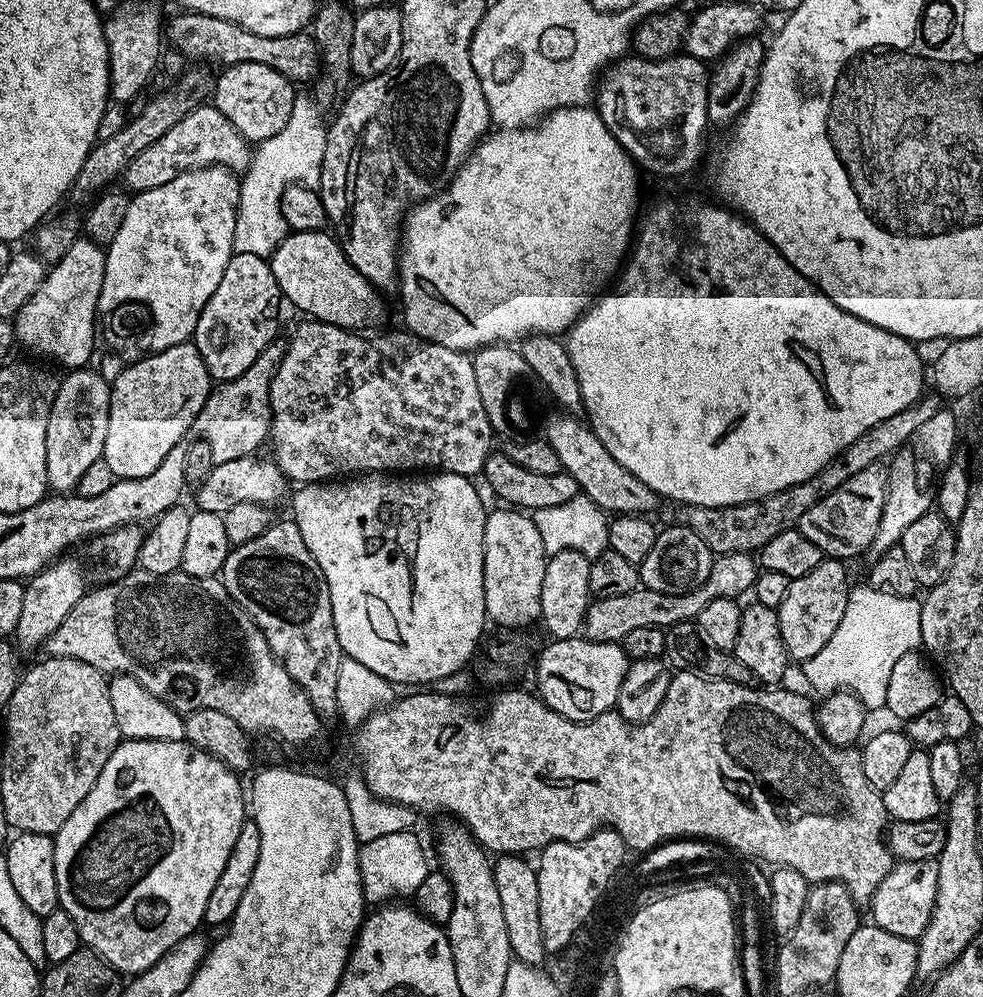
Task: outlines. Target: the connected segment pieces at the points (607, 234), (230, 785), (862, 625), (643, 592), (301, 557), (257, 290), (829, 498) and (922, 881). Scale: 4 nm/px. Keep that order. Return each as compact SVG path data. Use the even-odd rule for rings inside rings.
M595 107L557 108L535 126L500 128L494 132L485 135L472 149L471 156L456 171L456 176L444 191L423 200L407 213L407 251L403 253L398 264L399 275L403 277L399 281L398 292L404 295L406 303L416 304L416 317L412 320L413 325L411 324L416 335L430 342L438 342L438 346L469 354L475 353L478 348L485 348L488 344L520 342L533 333L552 337L567 333L568 329L592 307L597 293L621 271L634 240L634 225L638 220L636 207L640 204L640 180L636 177L638 165L614 138L614 134L610 134Z
M124 740L110 754L106 766L102 766L102 774L98 774L98 782L78 802L78 810L66 818L66 822L56 832L54 837L54 874L58 878L58 898L60 907L74 918L74 926L78 926L80 943L85 949L98 953L101 958L117 972L131 978L140 972L145 972L162 954L170 951L178 942L182 942L192 932L201 927L206 910L206 902L214 891L214 885L222 875L222 869L230 859L230 850L234 850L242 826L246 822L246 792L240 789L241 777L232 769L227 768L218 758L206 754L200 748L195 748L187 740L166 742L165 740Z
M861 584L861 586L851 587L849 589L848 600L846 604L846 613L842 616L842 621L839 622L837 630L831 635L830 642L826 644L814 656L808 660L803 661L802 668L804 668L804 676L807 682L822 696L827 696L833 692L849 691L860 699L865 709L871 710L871 708L881 708L886 706L888 682L890 682L890 675L892 669L899 658L902 658L904 654L912 651L917 651L921 645L921 601L917 597L898 596L892 594L883 594L882 591L876 591L869 587L867 584Z
M726 552L717 555L712 561L710 578L702 582L692 592L683 592L677 596L667 596L658 590L650 590L643 586L630 594L618 594L618 598L596 598L585 610L582 632L589 640L623 642L630 630L638 630L638 626L671 626L695 621L698 610L704 609L714 598L740 598L744 591L755 585L758 575L758 560L751 552Z
M273 522L252 541L233 547L222 573L222 588L262 630L270 650L306 693L316 711L336 712L338 666L342 659L330 590L318 562L310 554L294 522Z
M233 254L230 262L226 262L218 290L214 290L210 302L206 302L200 311L194 333L196 349L202 354L202 362L206 362L206 370L213 381L233 380L254 366L258 354L262 354L262 350L266 350L266 346L277 339L276 323L280 320L280 304L282 305L280 287L272 273L271 263L258 254Z
M883 463L866 466L854 478L846 478L836 492L826 494L826 498L819 500L806 514L802 514L798 530L818 550L822 550L825 557L851 561L851 556L859 552L867 553L874 536L878 531L878 524L882 519L883 506L886 502L888 488L888 470Z
M936 860L922 862L899 861L879 883L870 901L871 921L887 933L917 941L926 930L936 904L938 864Z

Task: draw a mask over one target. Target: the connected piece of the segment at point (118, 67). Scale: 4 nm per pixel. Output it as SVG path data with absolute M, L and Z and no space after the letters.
M128 4L117 7L104 25L104 37L108 43L108 69L110 70L111 99L116 102L132 100L152 80L161 67L162 20L160 12L148 4Z

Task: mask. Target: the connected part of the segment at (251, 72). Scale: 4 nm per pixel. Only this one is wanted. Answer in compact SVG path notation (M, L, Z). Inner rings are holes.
M258 62L245 64L229 64L223 69L220 77L215 77L214 107L222 110L234 128L250 142L259 142L266 138L274 138L278 130L290 122L290 110L294 110L294 102L298 95L293 81L288 80L278 70L270 70L270 66L258 66Z

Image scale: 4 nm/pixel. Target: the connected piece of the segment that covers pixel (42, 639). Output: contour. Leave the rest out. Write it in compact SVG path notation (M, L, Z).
M68 558L57 559L24 584L22 614L18 617L18 626L14 633L15 647L21 653L32 652L35 648L43 649L54 630L62 626L66 614L70 614L70 610L74 610L74 606L84 597L86 585L79 562L64 559Z

